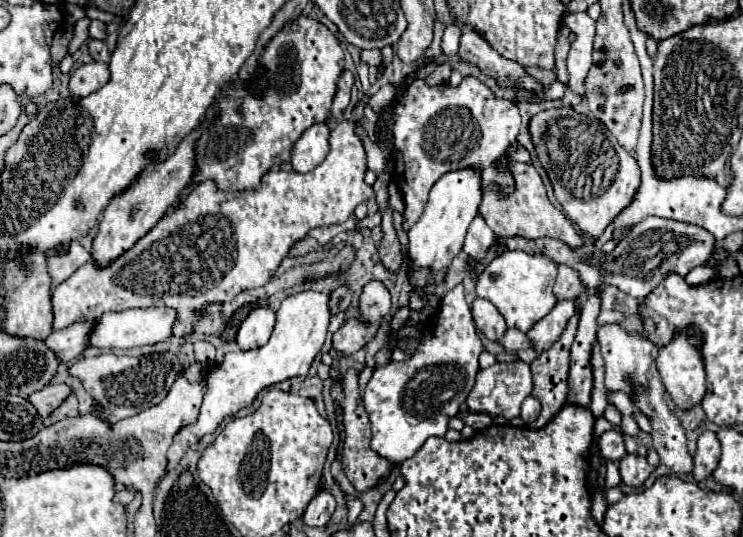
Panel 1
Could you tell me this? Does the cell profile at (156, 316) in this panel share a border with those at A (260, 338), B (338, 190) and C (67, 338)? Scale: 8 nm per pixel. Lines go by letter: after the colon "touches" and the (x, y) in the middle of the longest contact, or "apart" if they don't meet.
A: apart
B: touches (144, 308)
C: touches (89, 333)

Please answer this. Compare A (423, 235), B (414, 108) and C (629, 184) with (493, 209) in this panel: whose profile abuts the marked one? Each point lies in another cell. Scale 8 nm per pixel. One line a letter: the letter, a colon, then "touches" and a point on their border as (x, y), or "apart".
A: touches (481, 201)
B: touches (499, 156)
C: touches (573, 223)

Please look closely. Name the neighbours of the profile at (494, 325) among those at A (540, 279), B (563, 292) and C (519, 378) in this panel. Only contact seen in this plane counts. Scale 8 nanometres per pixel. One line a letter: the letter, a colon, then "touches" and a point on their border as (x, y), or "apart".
A: touches (496, 307)
B: apart
C: apart

